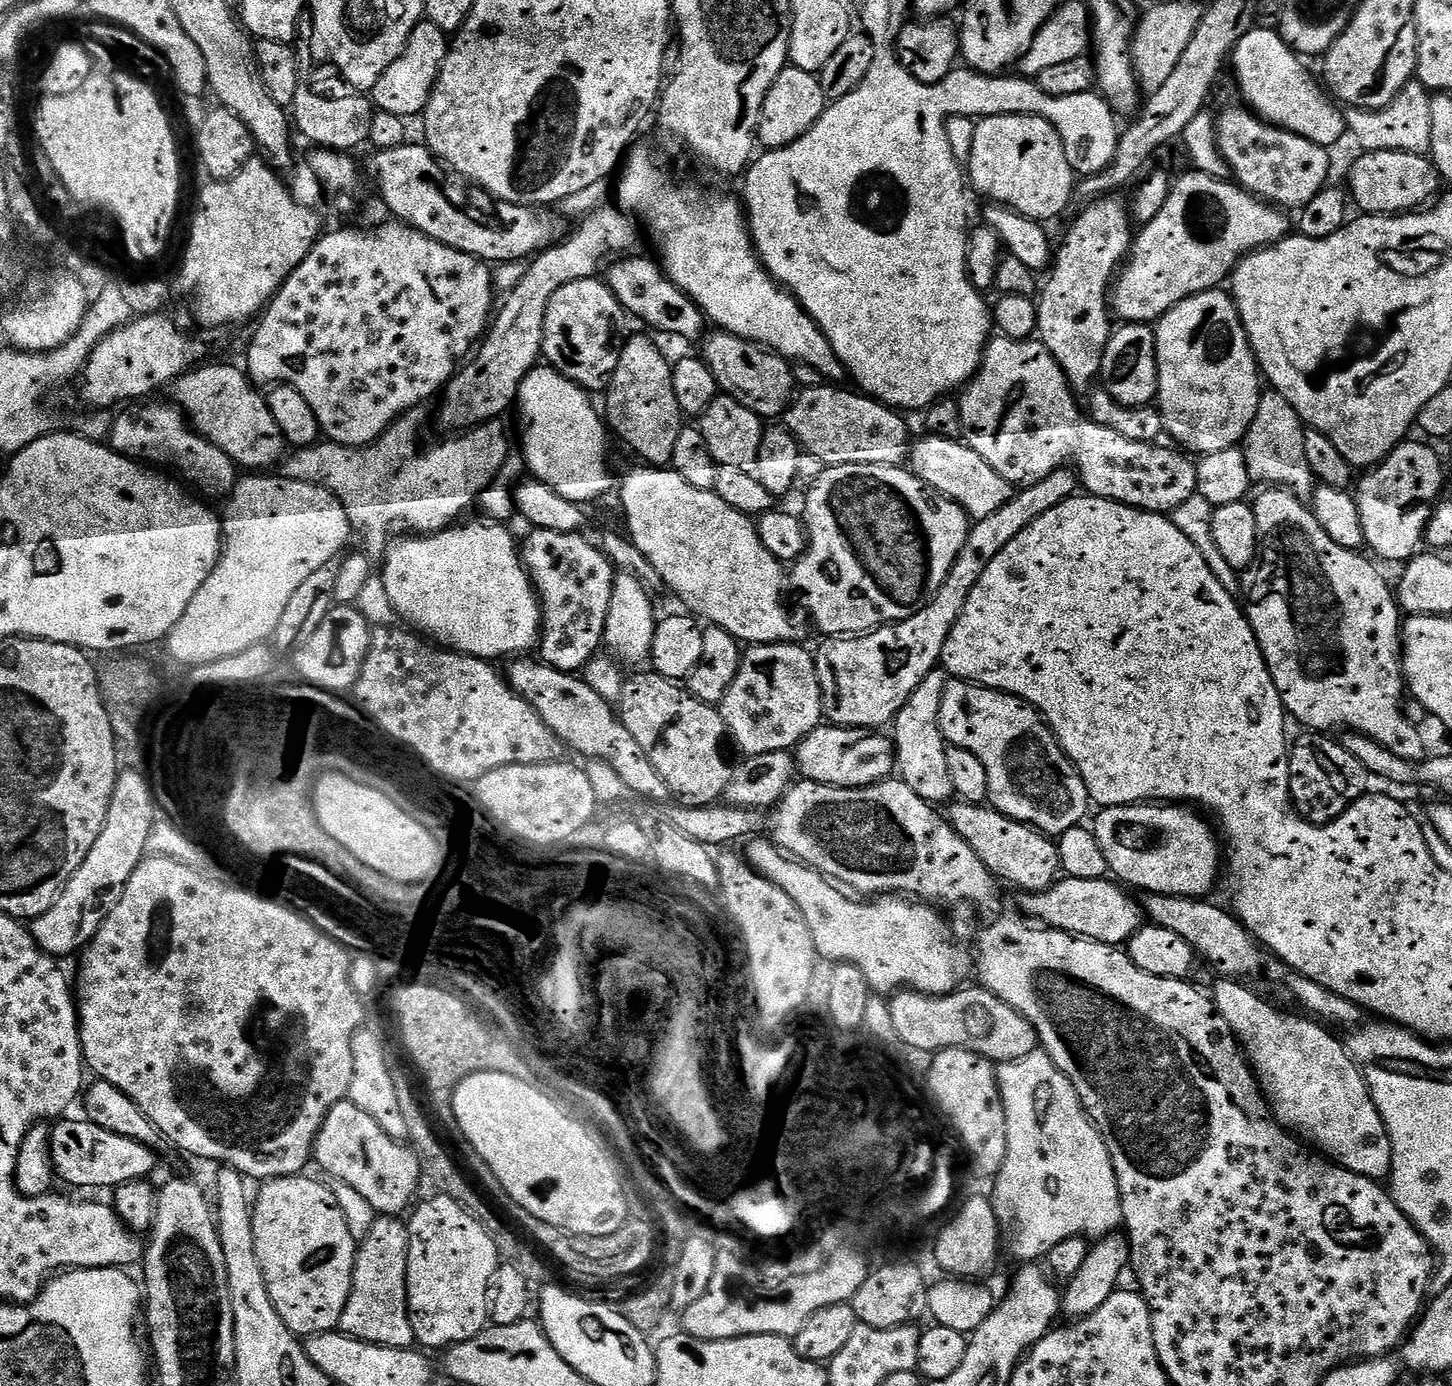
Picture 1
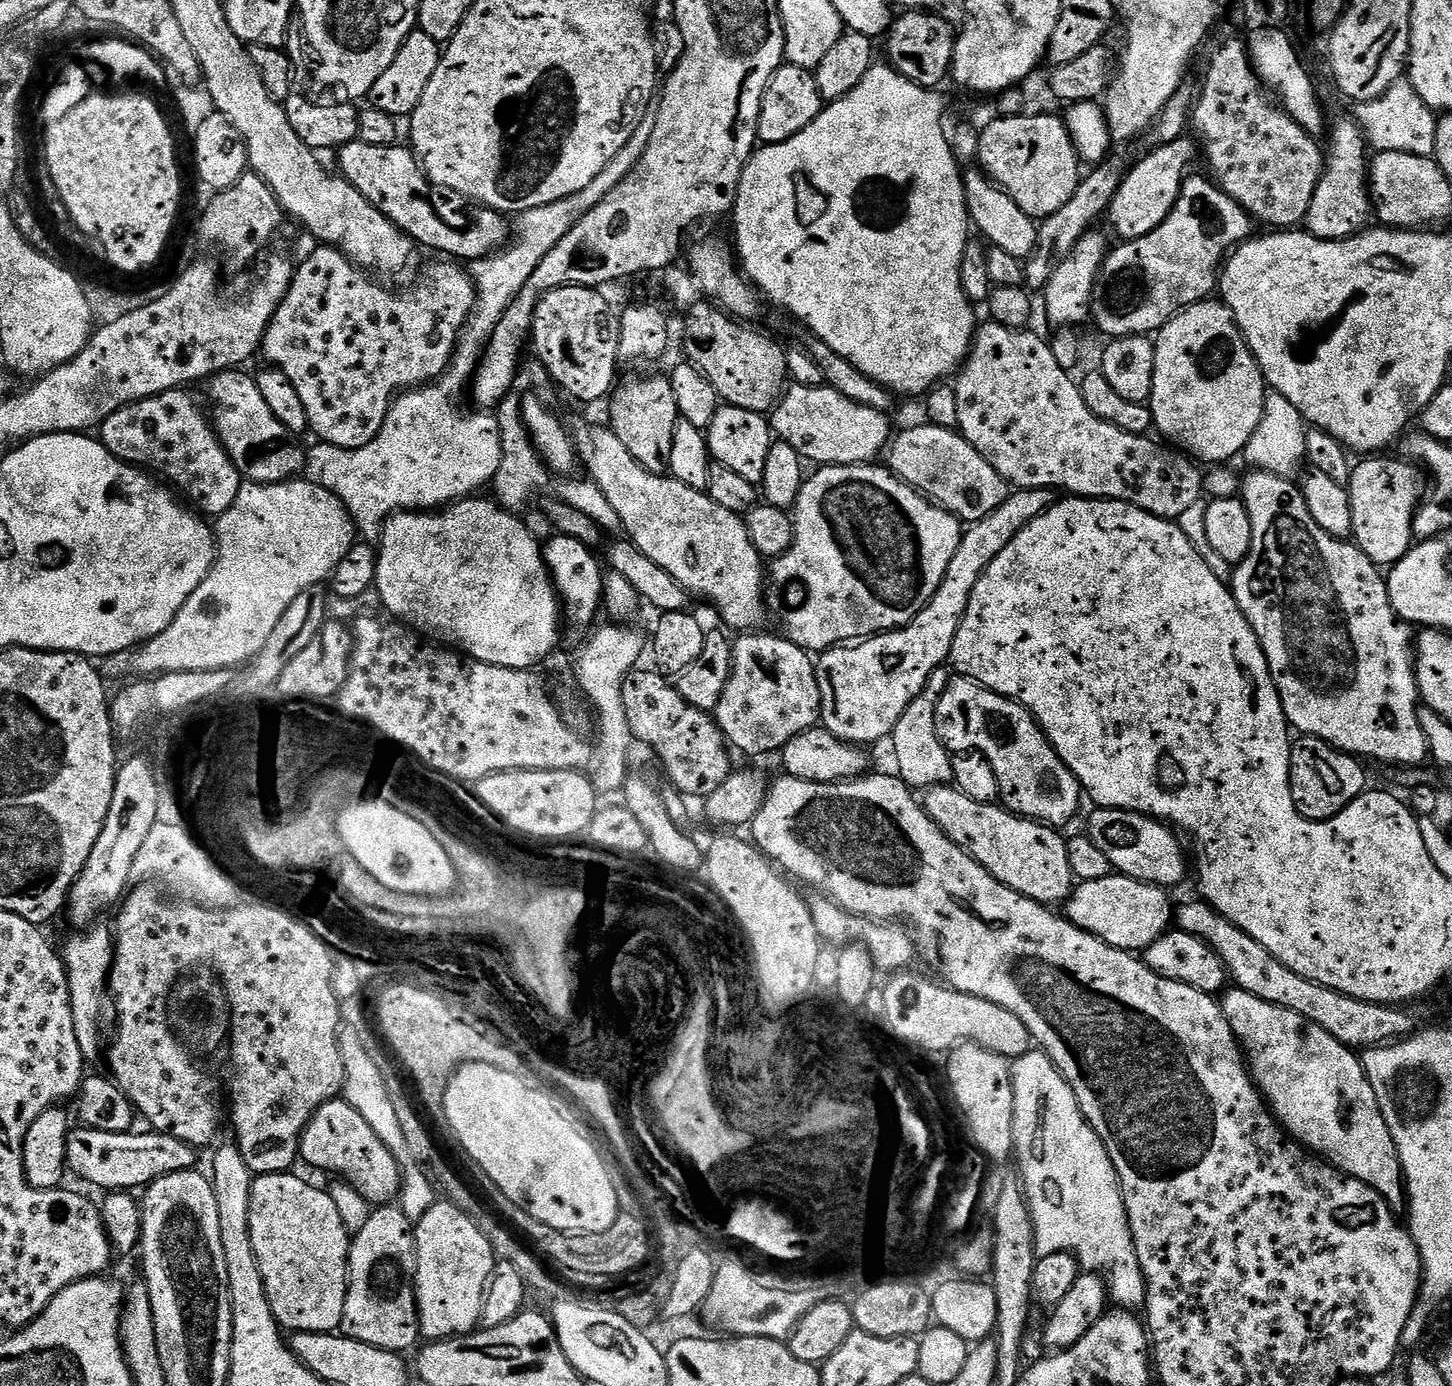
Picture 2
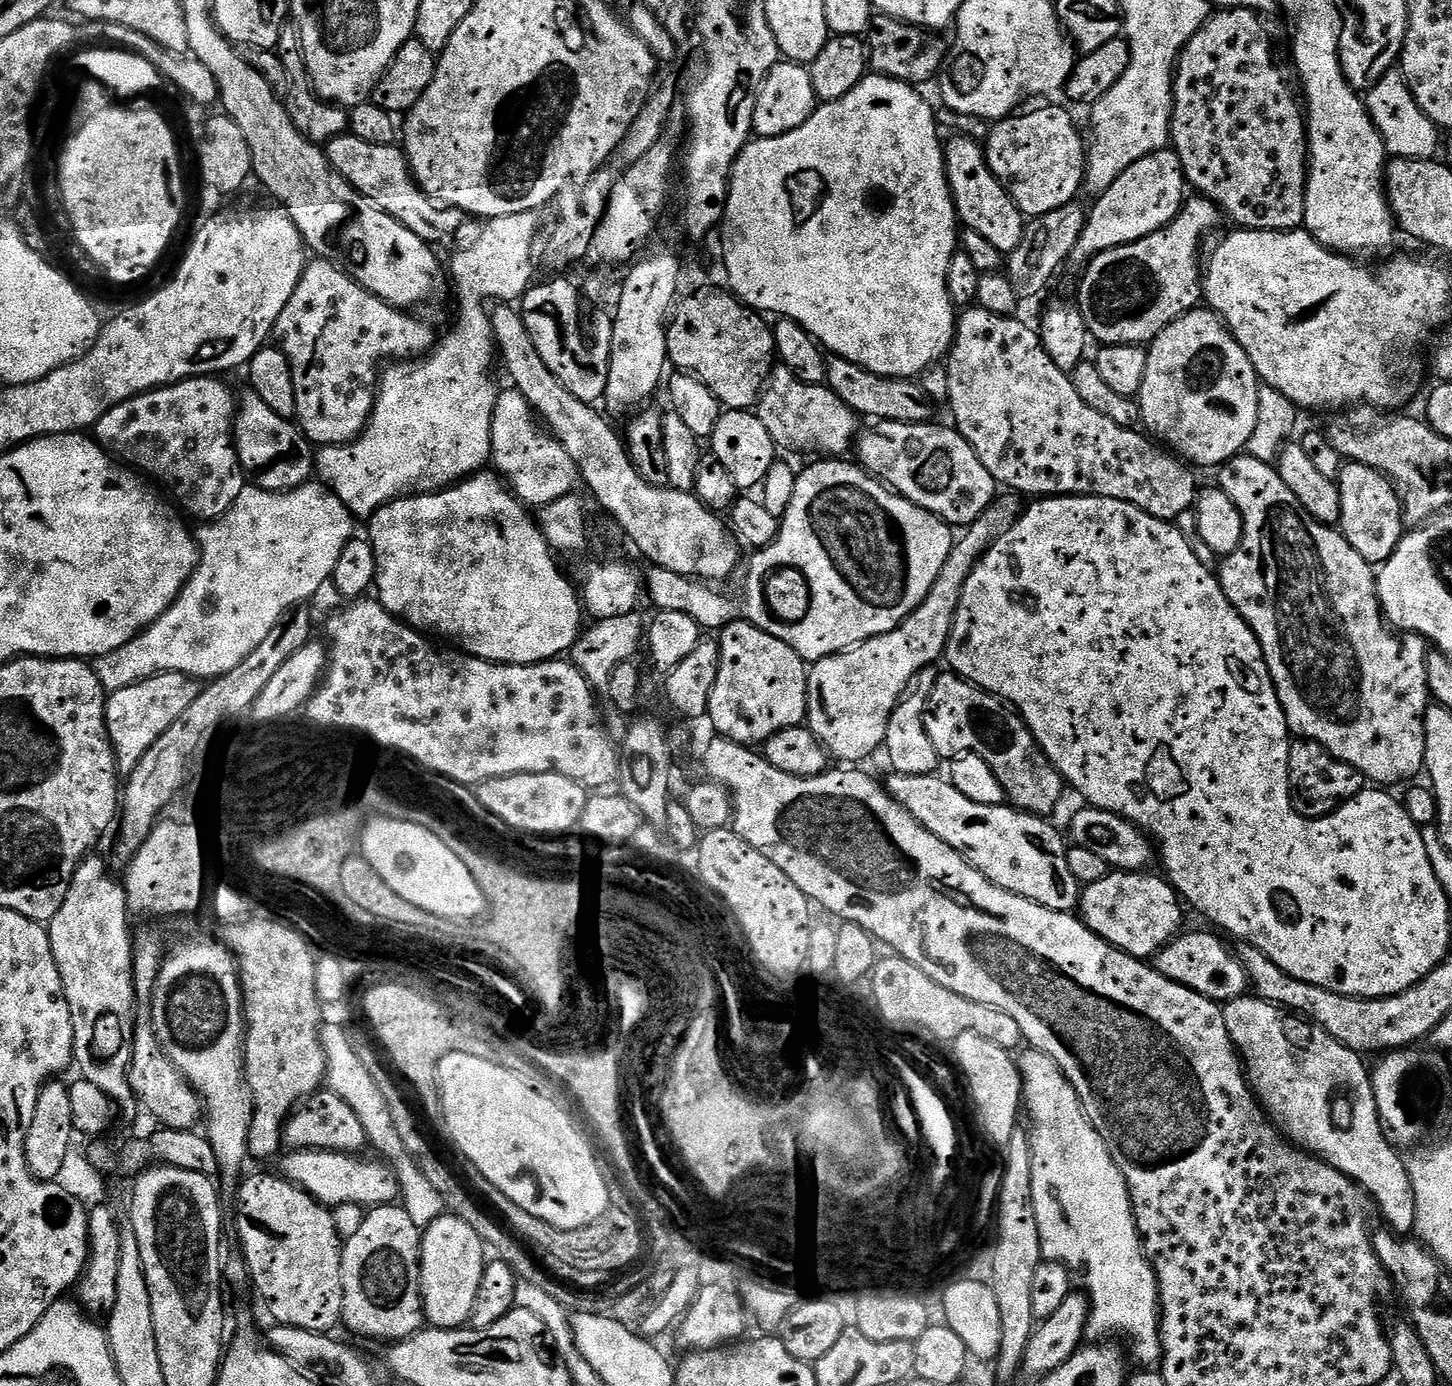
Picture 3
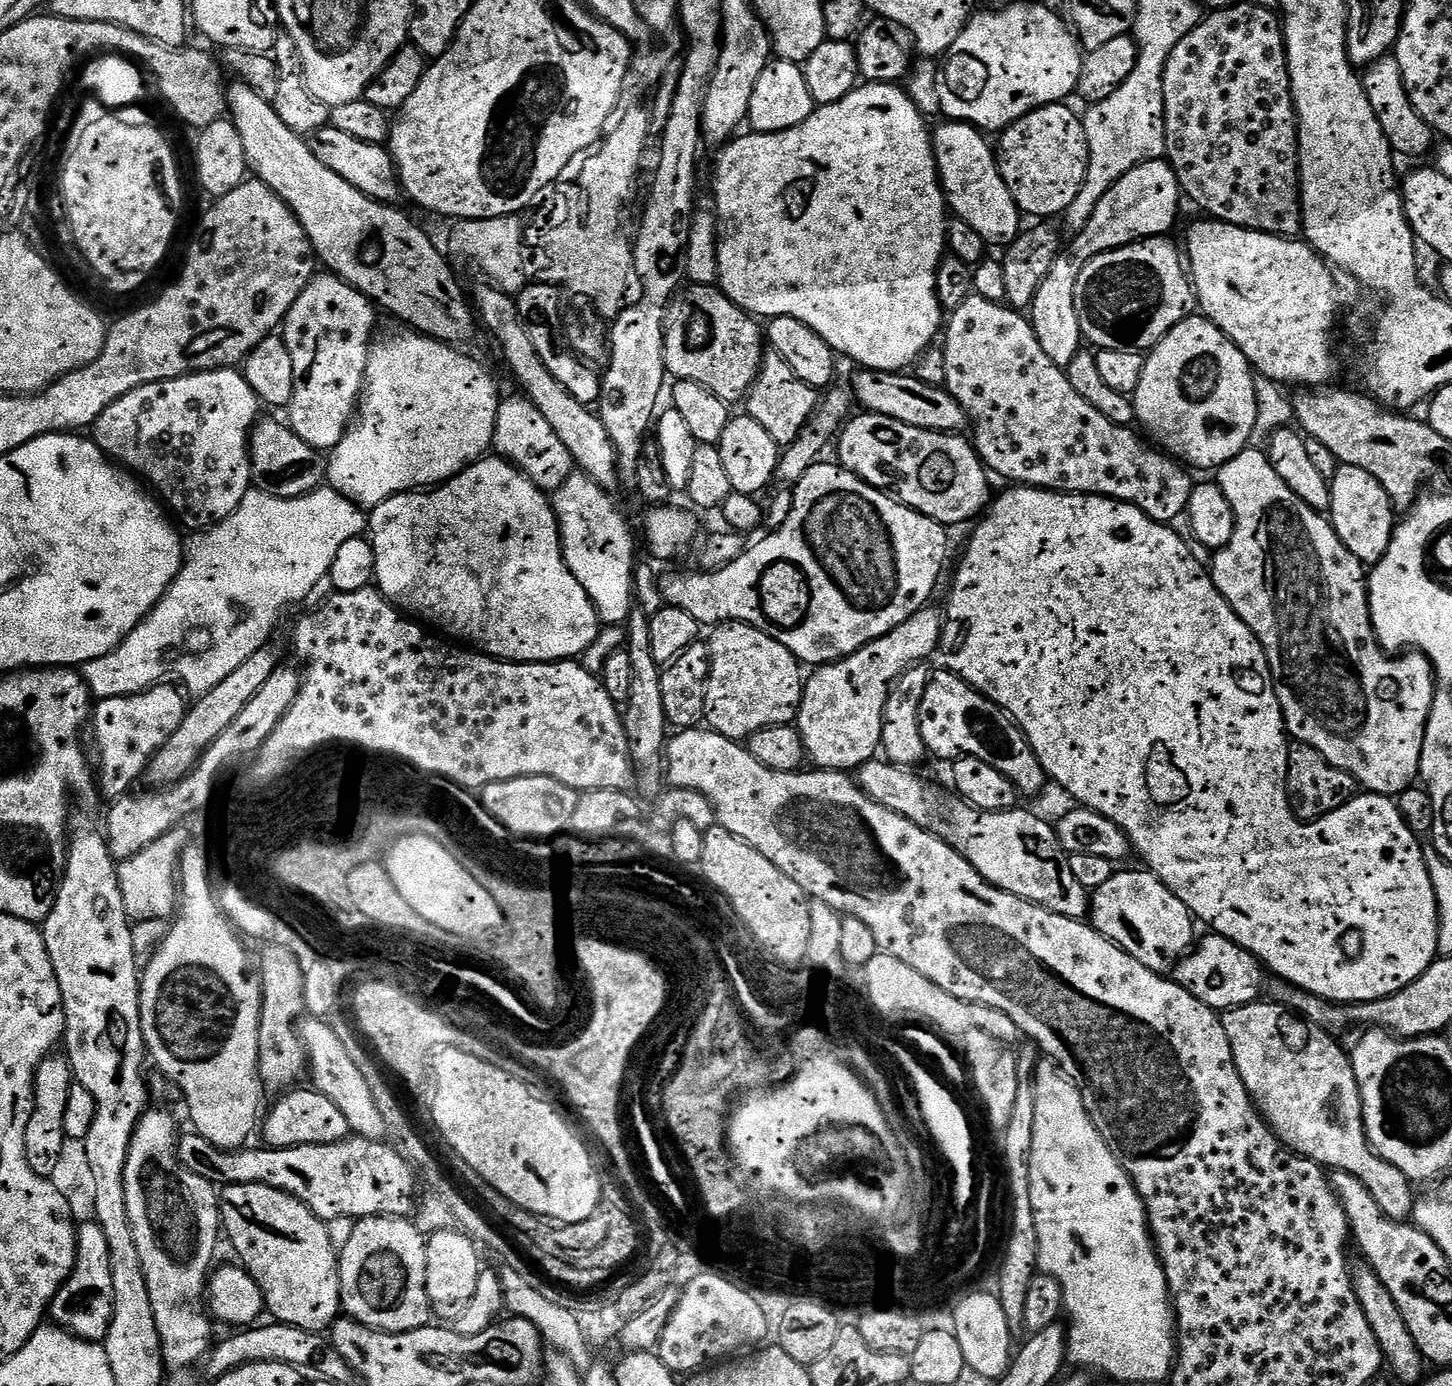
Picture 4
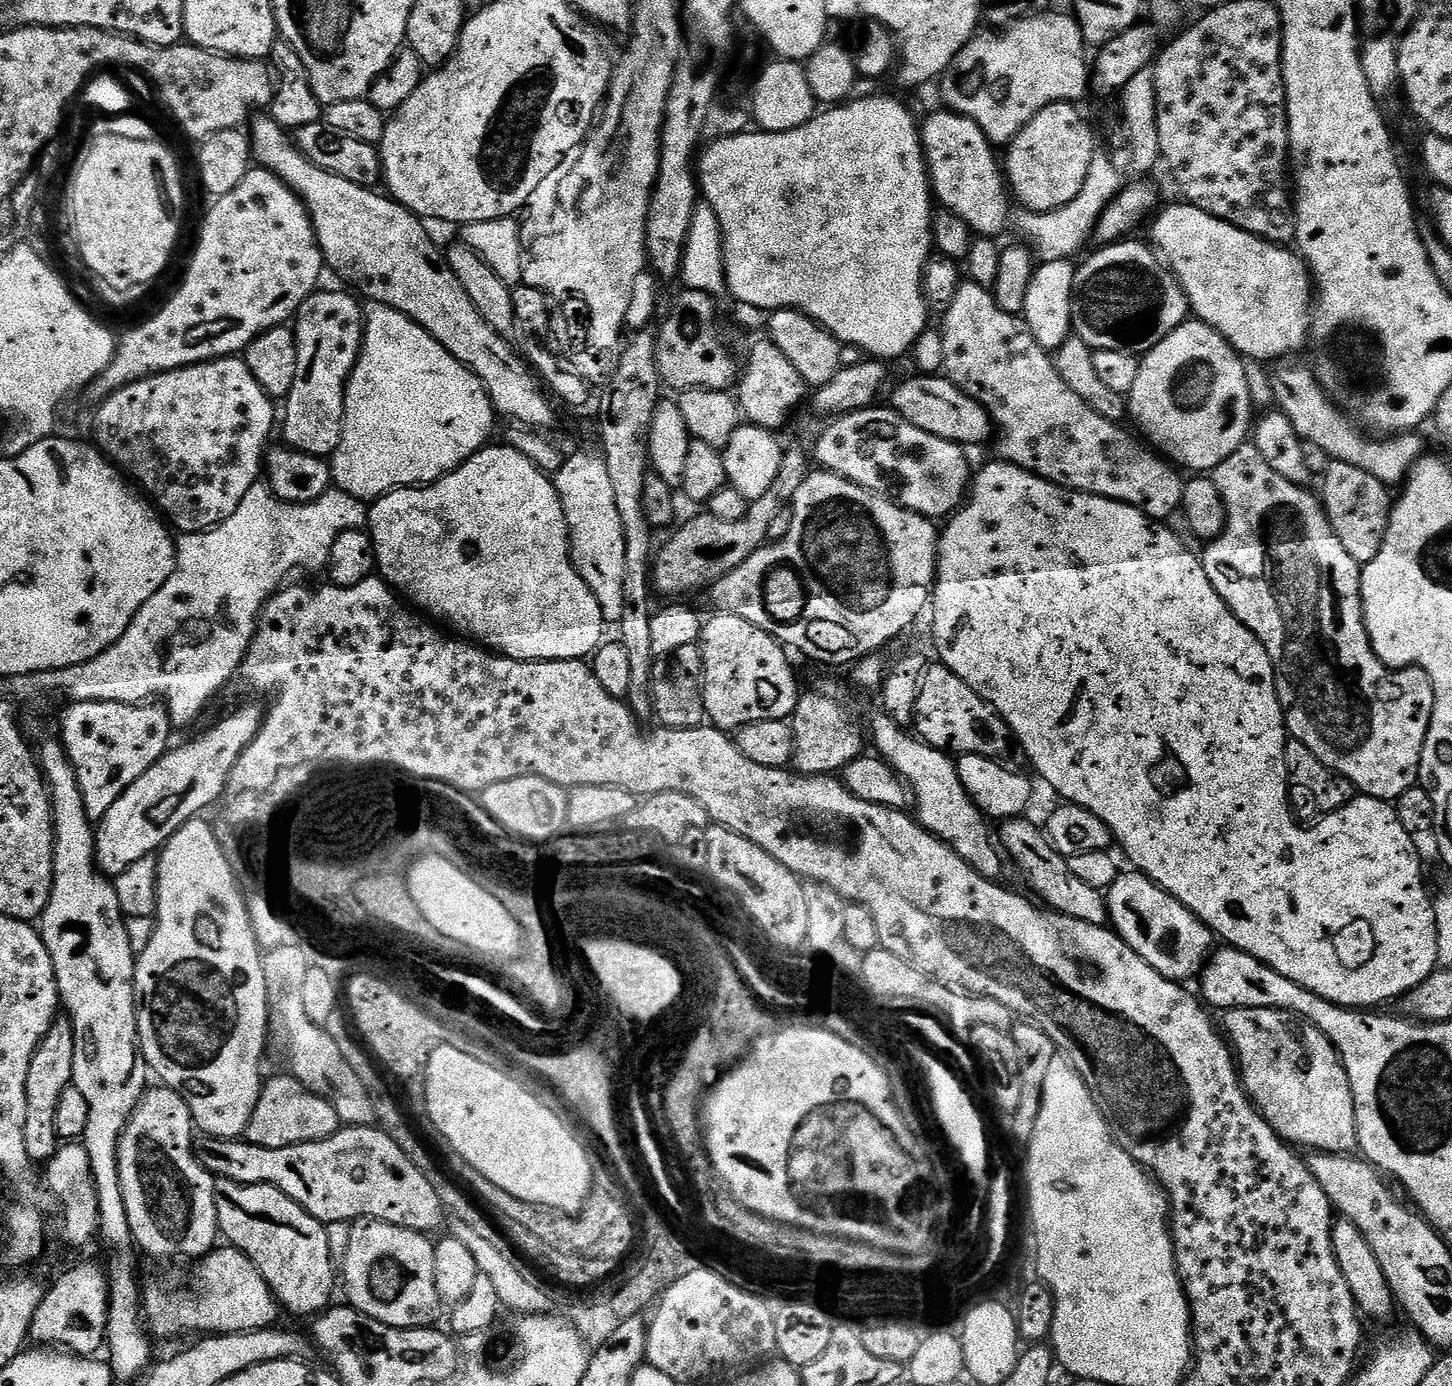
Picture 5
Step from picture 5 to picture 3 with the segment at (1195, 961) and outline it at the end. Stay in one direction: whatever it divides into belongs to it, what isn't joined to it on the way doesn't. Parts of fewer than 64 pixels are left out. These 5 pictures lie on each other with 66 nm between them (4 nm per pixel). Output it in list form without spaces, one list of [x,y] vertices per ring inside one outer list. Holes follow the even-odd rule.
[[[1109,871],[1106,878],[1087,885],[1083,889],[1078,912],[1091,932],[1098,934],[1103,940],[1110,942],[1118,950],[1136,957],[1137,960],[1147,961],[1149,958],[1155,957],[1157,952],[1161,952],[1171,940],[1176,939],[1181,931],[1180,923],[1183,922],[1184,916],[1180,913],[1182,901],[1176,889],[1168,883],[1167,879],[1161,878],[1159,875],[1157,875],[1158,877],[1144,875],[1148,874],[1143,871]]]

